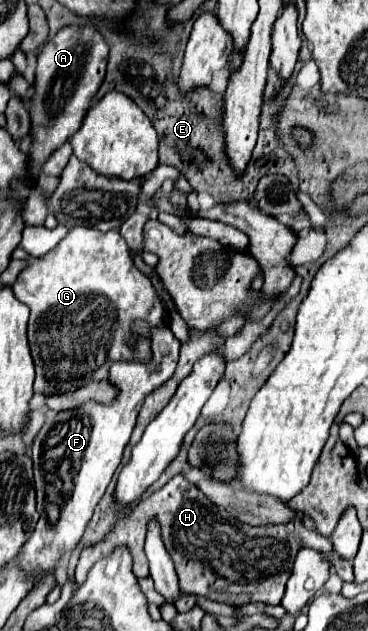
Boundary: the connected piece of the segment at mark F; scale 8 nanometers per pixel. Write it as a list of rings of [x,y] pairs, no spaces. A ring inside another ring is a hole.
[[[135,320],[131,324],[131,338],[127,340],[129,348],[135,346],[137,336],[151,342],[151,358],[147,362],[117,360],[109,366],[107,380],[117,390],[115,400],[109,404],[89,400],[73,410],[61,410],[53,420],[43,424],[33,440],[31,460],[37,512],[41,518],[17,558],[19,564],[29,572],[47,574],[55,570],[61,554],[77,546],[87,522],[93,516],[93,508],[105,494],[105,488],[121,464],[123,450],[131,438],[145,396],[159,388],[177,368],[179,340],[167,326],[151,326],[145,320]]]

